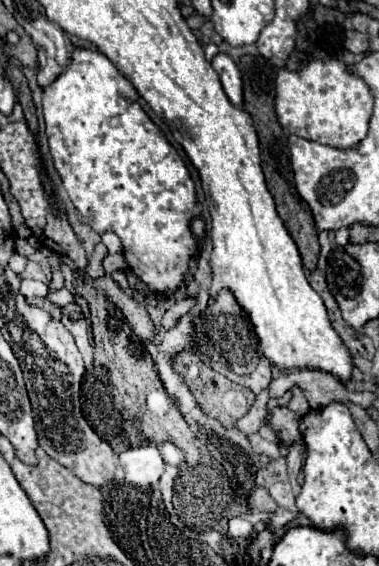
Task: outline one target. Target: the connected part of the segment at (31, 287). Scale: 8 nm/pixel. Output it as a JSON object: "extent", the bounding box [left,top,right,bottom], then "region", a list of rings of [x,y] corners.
{"extent":[20,280,48,298],"region":[[[24,280],[24,284],[22,284],[20,290],[28,298],[32,298],[32,296],[40,296],[42,298],[42,296],[48,294],[48,286],[42,284],[42,282],[38,282],[38,280]]]}

